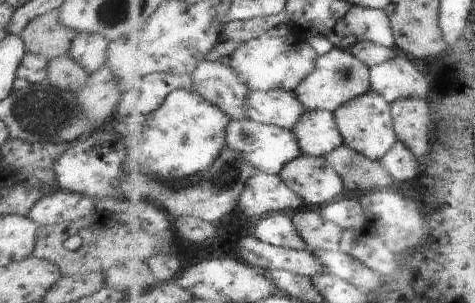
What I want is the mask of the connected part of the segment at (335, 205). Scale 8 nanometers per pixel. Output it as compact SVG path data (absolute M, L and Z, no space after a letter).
M344 198L344 200L336 200L332 204L328 204L322 212L328 220L336 222L338 226L344 226L344 228L364 228L368 218L366 218L366 212L360 204L358 198Z

